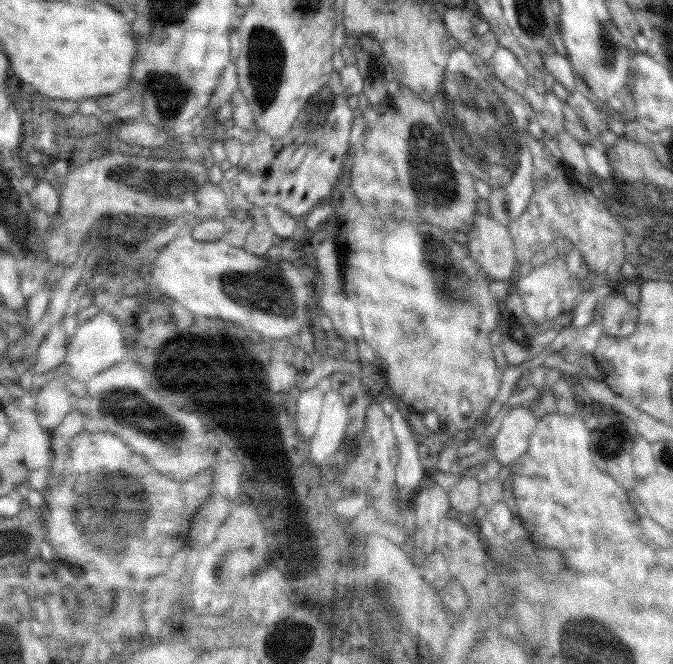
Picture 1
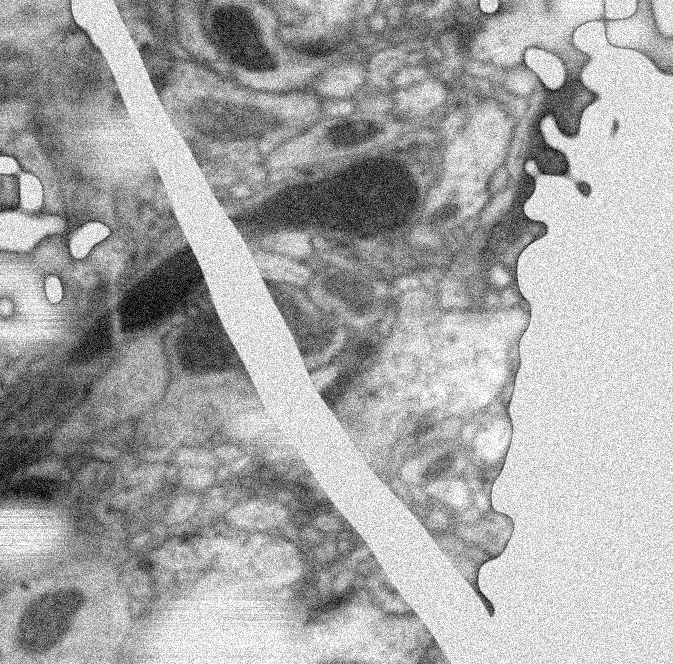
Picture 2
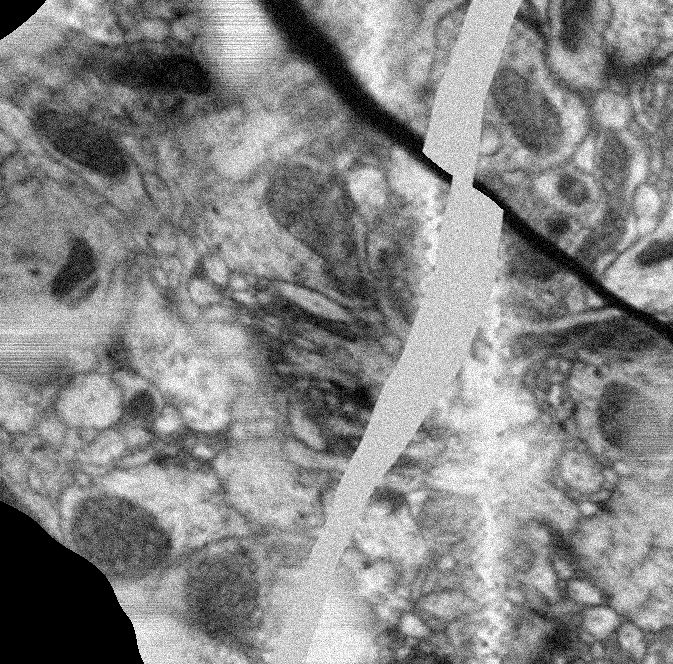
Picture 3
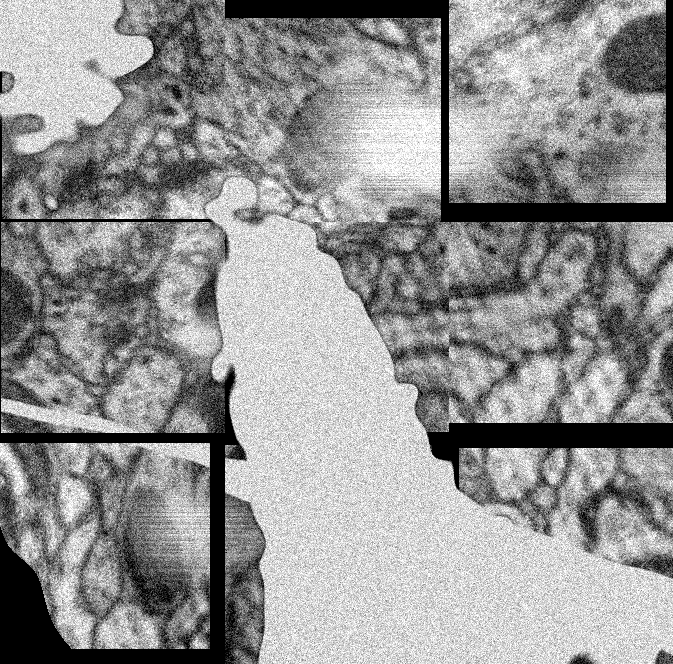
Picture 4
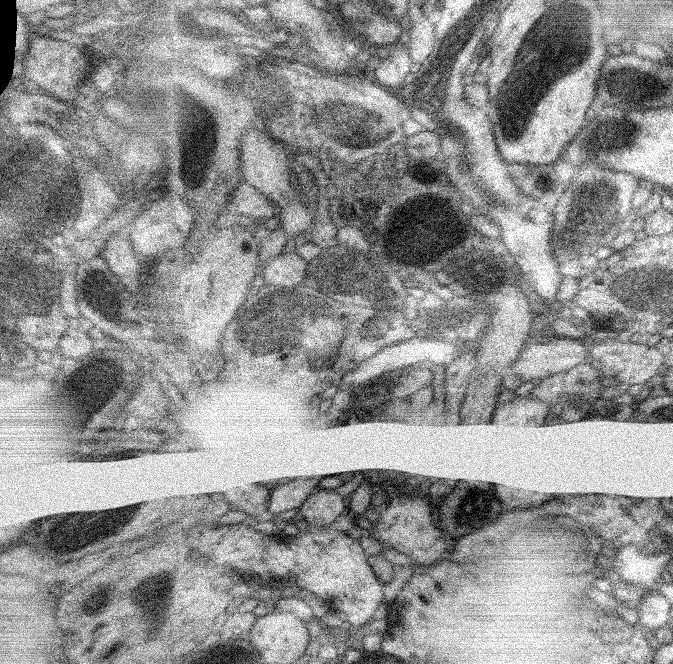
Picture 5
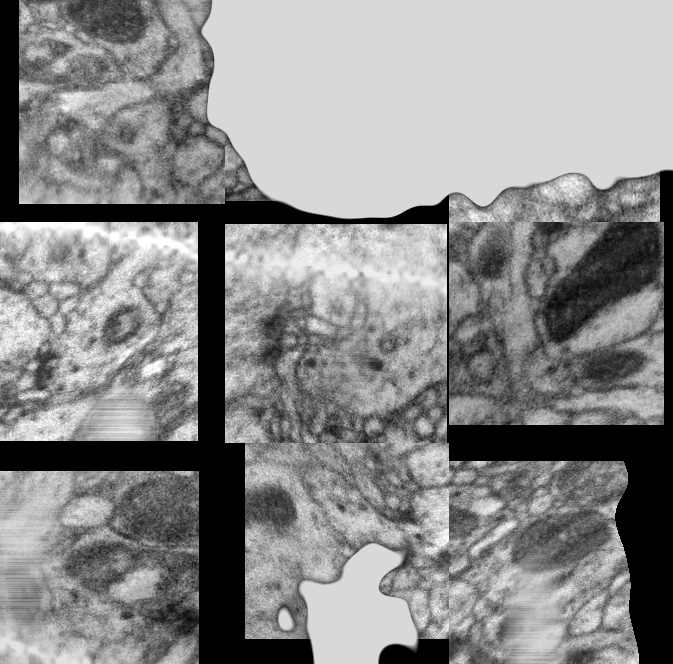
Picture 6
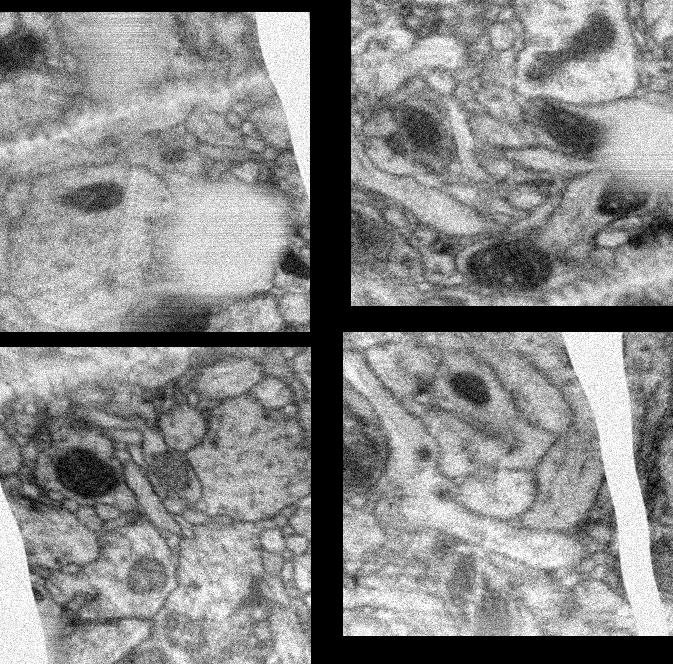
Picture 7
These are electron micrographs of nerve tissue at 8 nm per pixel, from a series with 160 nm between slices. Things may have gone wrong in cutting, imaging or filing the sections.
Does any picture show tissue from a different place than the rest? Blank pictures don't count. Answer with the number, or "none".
4

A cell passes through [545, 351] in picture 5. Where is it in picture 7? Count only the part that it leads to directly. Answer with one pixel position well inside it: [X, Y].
[226, 379]

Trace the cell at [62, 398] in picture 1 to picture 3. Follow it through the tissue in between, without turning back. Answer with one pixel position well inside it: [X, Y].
[611, 112]

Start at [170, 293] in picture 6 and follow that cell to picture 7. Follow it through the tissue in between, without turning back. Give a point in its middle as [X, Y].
[154, 509]

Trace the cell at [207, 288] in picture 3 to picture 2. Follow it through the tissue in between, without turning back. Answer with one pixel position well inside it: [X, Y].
[184, 507]

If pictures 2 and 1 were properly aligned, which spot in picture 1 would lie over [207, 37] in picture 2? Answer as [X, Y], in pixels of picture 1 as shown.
[6, 504]

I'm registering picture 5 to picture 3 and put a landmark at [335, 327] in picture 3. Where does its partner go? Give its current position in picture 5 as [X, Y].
[377, 378]

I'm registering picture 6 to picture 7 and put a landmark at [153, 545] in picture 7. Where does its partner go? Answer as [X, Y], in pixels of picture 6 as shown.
[128, 304]

